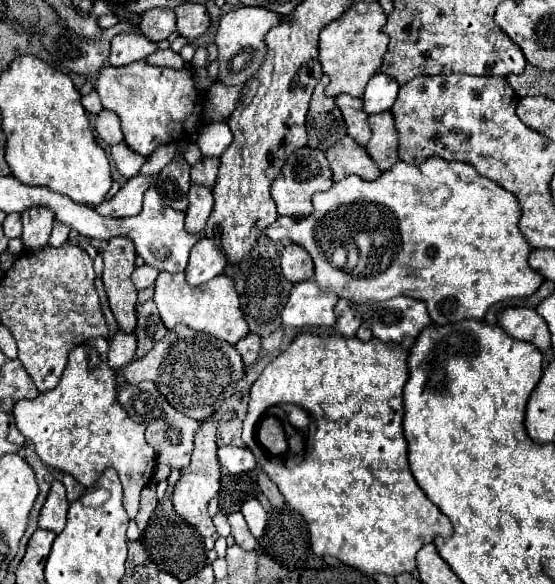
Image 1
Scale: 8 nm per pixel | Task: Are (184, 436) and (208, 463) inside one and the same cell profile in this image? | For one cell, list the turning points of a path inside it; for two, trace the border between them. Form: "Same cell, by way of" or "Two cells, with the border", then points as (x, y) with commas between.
Two cells, with the border (183, 470), (185, 468), (188, 468), (188, 465), (191, 463), (195, 434), (198, 432), (198, 429), (200, 429), (201, 422)

